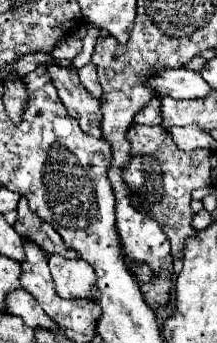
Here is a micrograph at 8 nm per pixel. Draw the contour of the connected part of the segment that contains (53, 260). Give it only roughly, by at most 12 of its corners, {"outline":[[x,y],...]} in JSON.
{"outline":[[51,254],[49,268],[61,298],[89,298],[95,270],[85,260]]}

